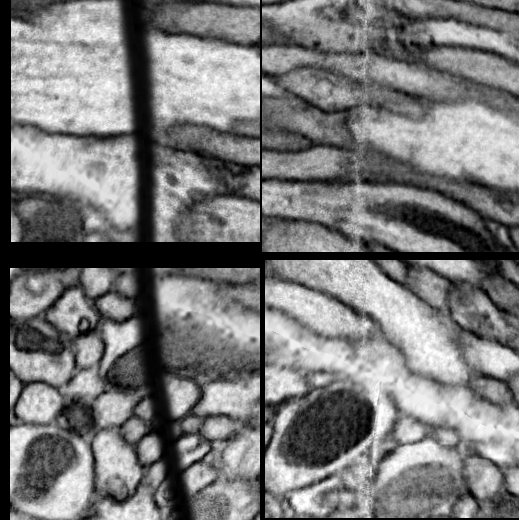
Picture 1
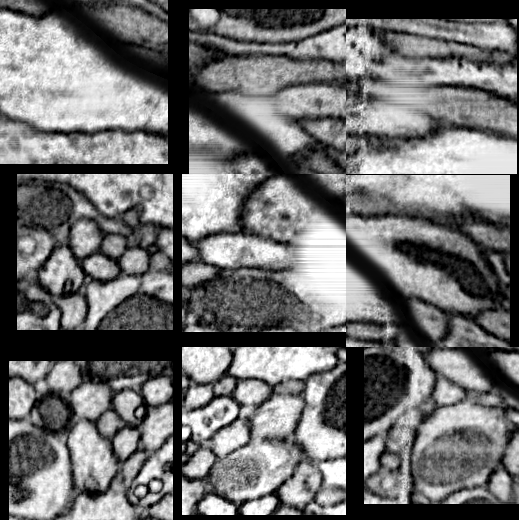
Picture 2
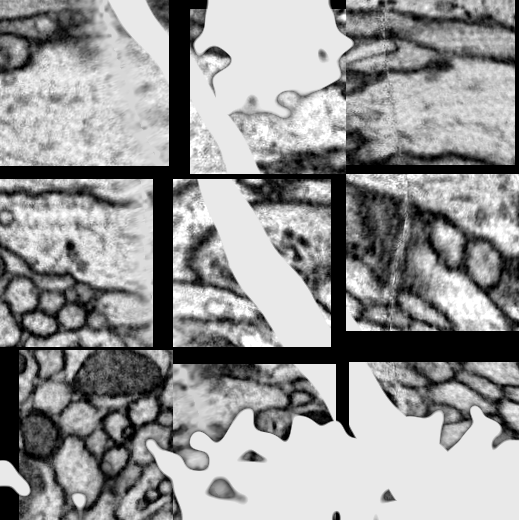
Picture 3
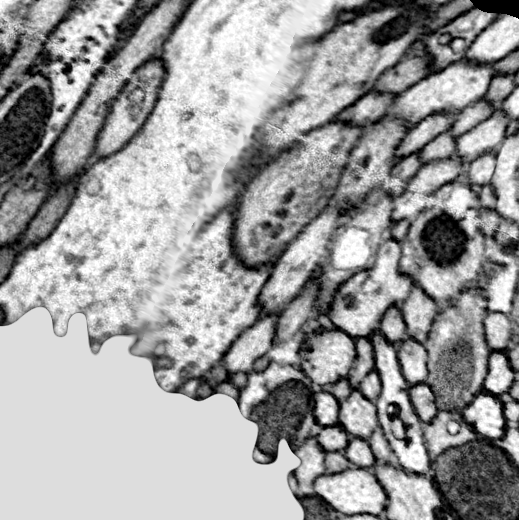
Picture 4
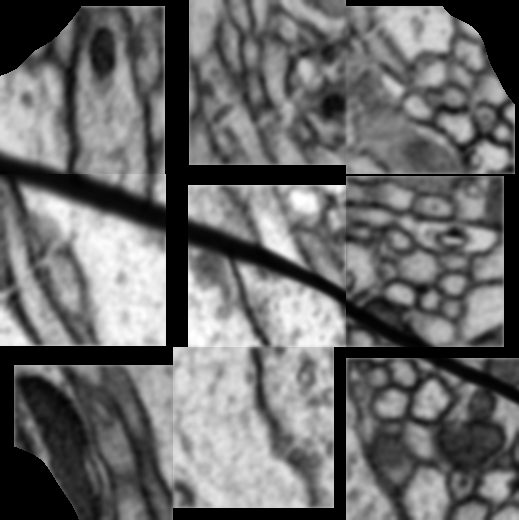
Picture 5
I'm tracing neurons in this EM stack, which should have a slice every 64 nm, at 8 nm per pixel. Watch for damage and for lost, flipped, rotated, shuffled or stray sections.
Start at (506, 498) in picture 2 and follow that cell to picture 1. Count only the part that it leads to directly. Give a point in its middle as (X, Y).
(463, 511)

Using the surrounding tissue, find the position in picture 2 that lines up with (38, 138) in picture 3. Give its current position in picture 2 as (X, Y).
(80, 86)

